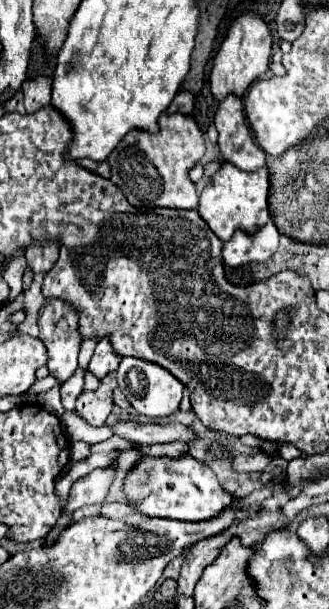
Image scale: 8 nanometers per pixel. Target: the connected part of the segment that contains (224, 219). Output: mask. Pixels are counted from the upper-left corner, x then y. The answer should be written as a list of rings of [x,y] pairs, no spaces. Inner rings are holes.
[[[223,161],[221,169],[213,175],[213,181],[203,189],[197,211],[205,219],[205,223],[213,229],[213,233],[221,241],[227,241],[235,229],[253,233],[259,225],[265,225],[271,219],[267,197],[269,197],[269,169],[267,167],[247,173]]]

